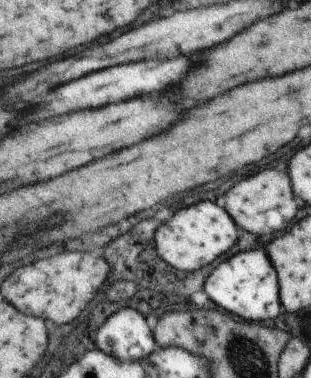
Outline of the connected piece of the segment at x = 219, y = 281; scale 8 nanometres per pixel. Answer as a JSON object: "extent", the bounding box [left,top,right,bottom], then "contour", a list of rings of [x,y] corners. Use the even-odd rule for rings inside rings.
{"extent":[203,250,281,321],"contour":[[[245,250],[225,260],[207,277],[203,289],[215,305],[241,319],[265,321],[281,314],[279,278],[266,250]]]}

